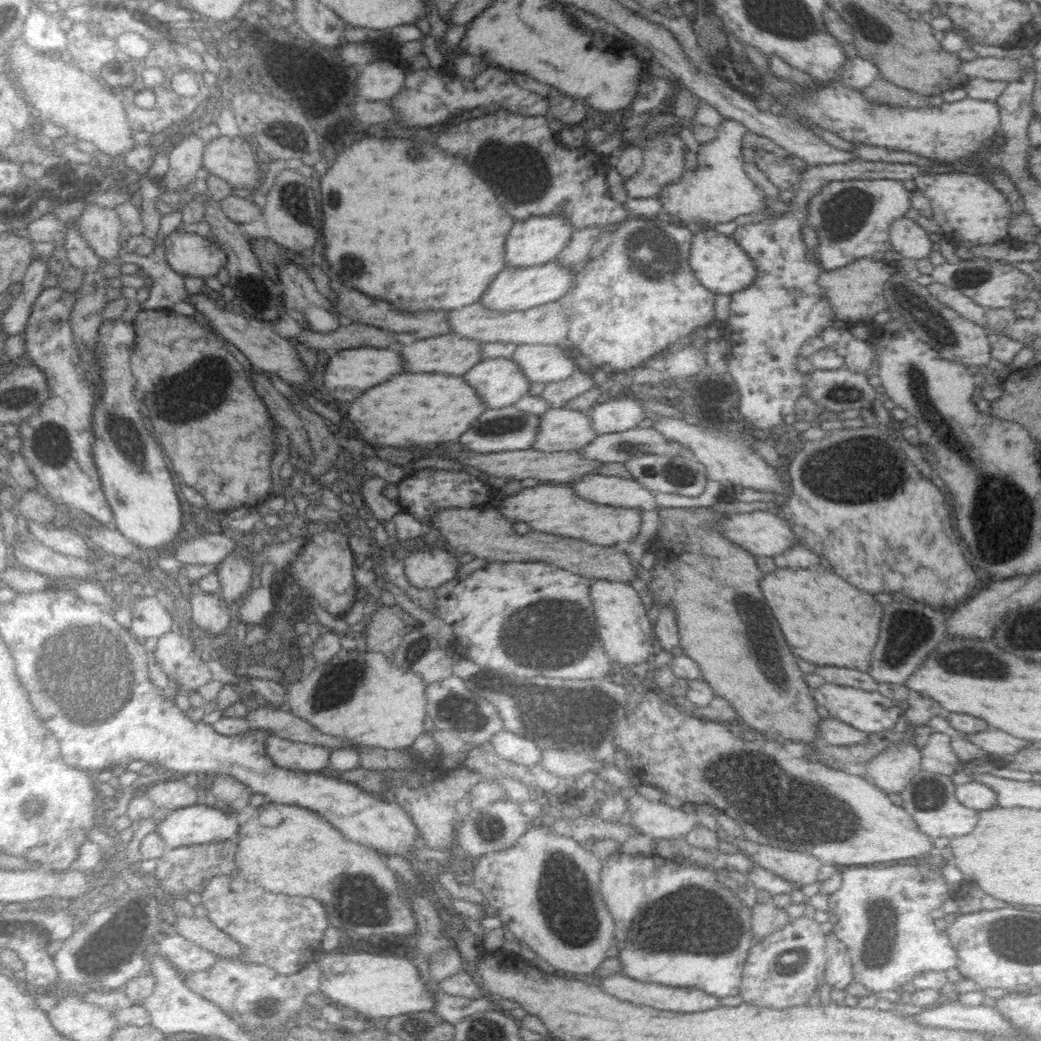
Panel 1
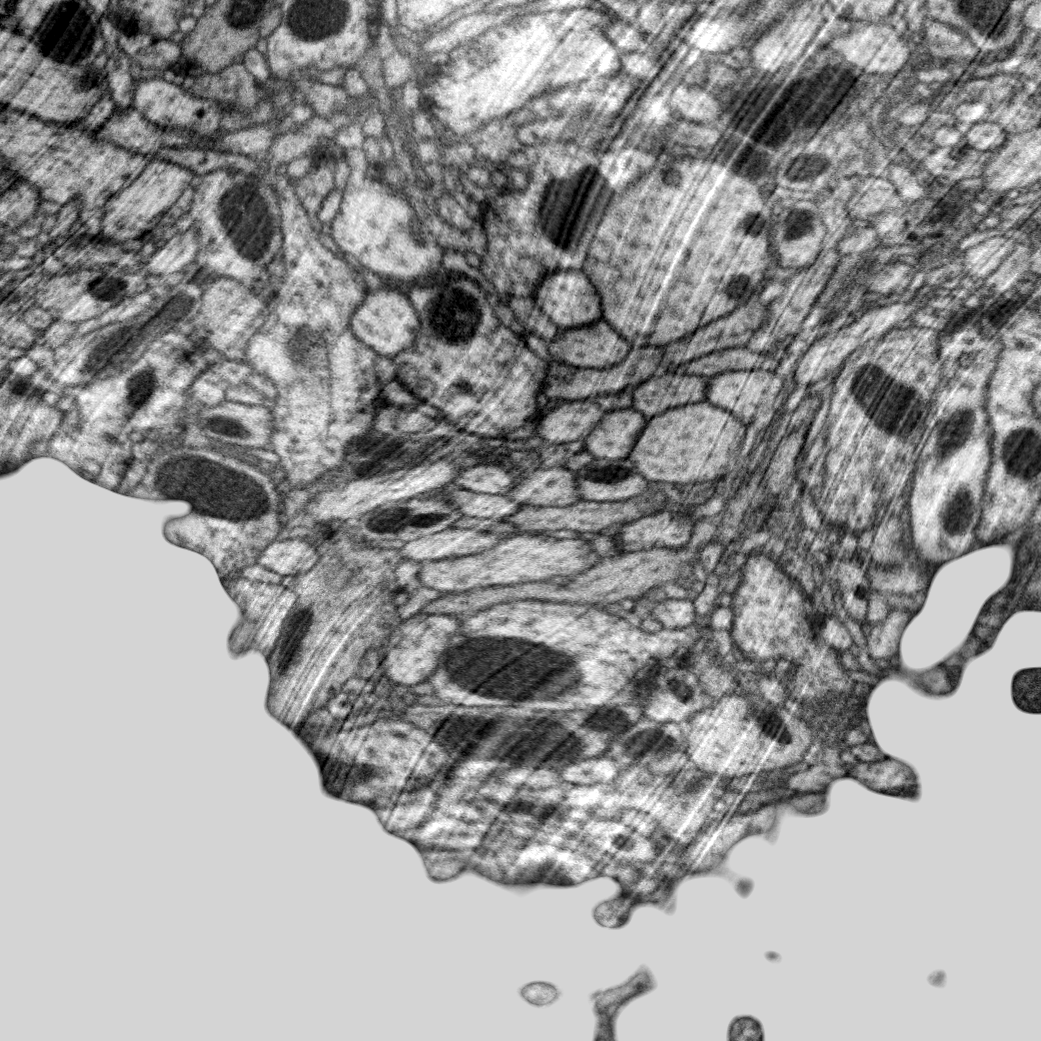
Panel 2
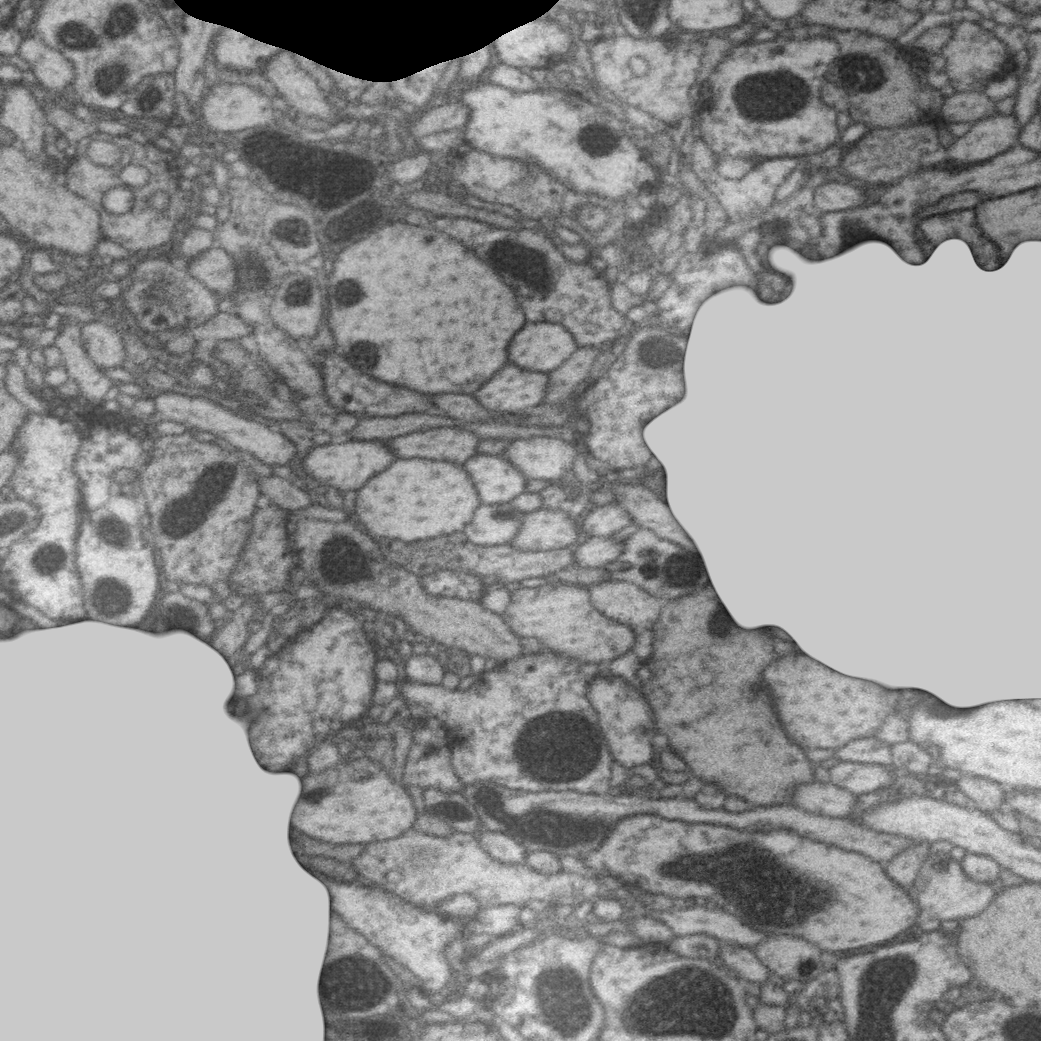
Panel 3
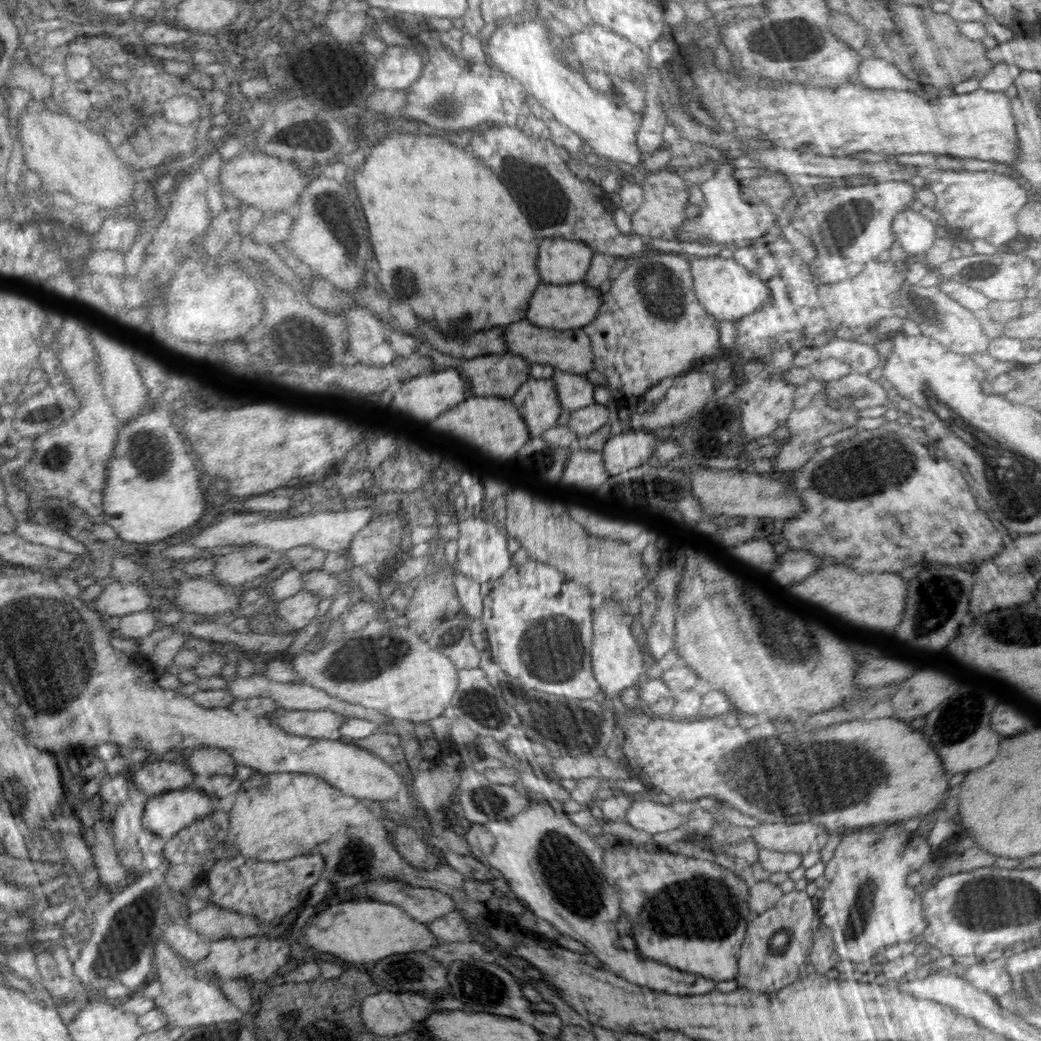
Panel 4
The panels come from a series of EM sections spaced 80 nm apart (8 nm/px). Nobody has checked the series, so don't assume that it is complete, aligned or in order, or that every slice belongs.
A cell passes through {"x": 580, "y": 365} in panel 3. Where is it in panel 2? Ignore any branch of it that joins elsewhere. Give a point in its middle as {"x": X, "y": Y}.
{"x": 527, "y": 314}

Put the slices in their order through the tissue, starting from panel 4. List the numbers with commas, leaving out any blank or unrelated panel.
4, 1, 2, 3

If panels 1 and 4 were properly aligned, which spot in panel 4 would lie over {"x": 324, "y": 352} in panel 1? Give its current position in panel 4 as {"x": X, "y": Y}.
{"x": 380, "y": 388}

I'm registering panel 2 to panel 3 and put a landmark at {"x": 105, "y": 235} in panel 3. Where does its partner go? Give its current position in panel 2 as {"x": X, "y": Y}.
{"x": 997, "y": 165}

